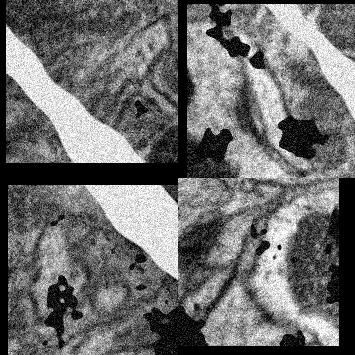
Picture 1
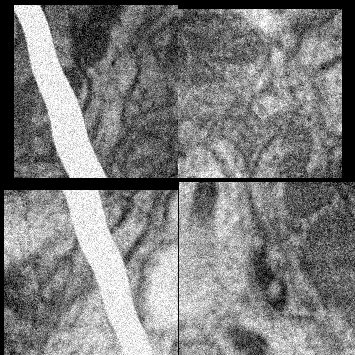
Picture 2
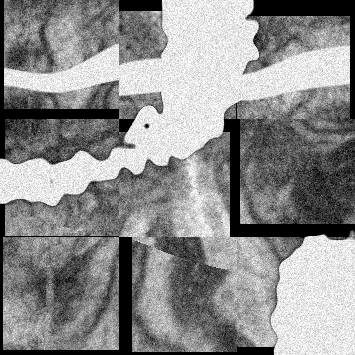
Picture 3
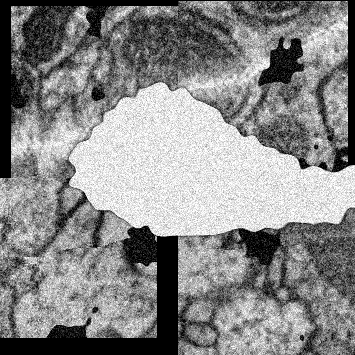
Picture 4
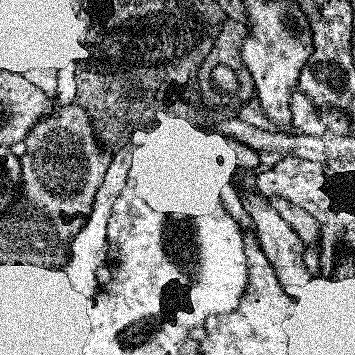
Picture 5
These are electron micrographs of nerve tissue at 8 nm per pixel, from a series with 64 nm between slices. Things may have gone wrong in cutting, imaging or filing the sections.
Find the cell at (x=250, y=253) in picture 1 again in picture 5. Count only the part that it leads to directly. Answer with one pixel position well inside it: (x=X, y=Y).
(x=227, y=195)

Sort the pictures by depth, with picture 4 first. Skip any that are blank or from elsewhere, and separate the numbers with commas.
4, 2, 5, 3, 1

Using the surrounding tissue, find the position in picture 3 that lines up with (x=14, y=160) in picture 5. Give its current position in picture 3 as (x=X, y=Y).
(x=325, y=149)

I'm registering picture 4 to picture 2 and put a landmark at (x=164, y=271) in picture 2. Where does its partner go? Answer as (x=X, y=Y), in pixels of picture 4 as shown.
(x=112, y=229)

